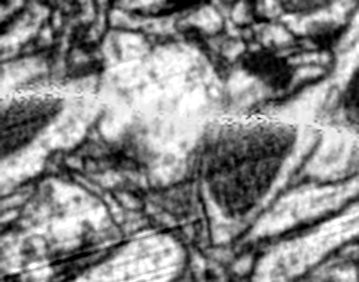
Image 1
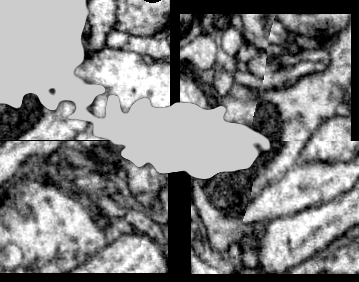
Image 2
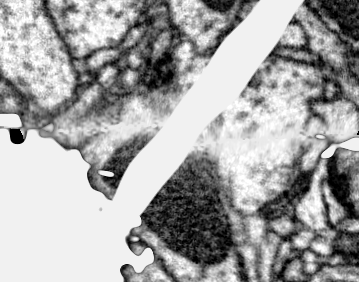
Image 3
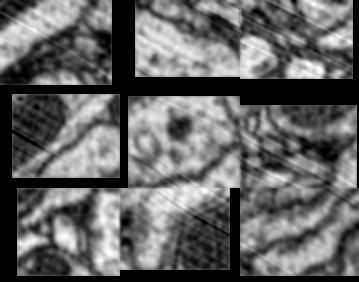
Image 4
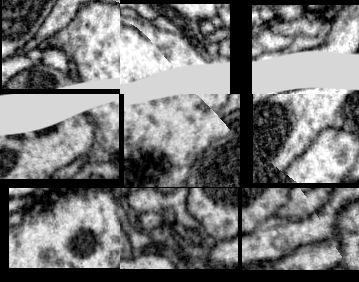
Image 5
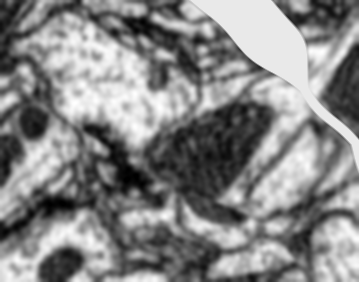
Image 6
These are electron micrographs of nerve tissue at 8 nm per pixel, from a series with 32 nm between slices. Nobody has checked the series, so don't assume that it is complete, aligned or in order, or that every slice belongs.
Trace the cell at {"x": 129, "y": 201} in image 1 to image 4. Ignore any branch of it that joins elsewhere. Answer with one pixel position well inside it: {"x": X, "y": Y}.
{"x": 247, "y": 5}

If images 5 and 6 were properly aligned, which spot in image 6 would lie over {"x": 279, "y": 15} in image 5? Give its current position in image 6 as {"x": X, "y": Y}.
{"x": 287, "y": 4}

